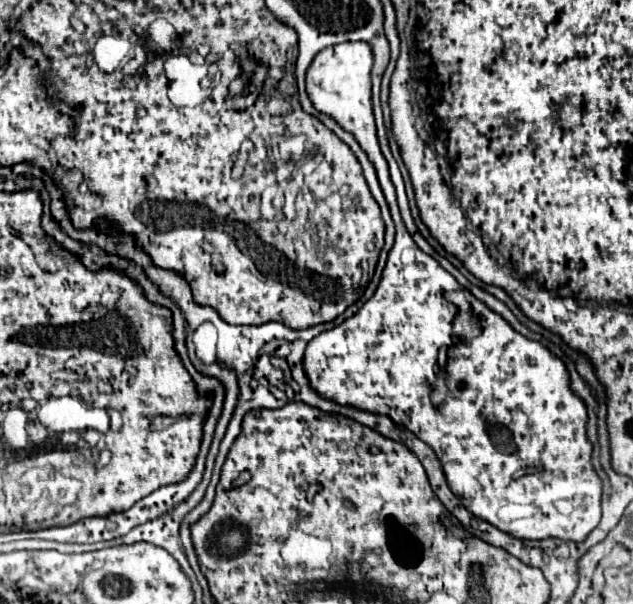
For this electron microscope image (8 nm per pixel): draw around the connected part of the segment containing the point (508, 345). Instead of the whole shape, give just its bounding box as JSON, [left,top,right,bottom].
[303,42,603,542]

